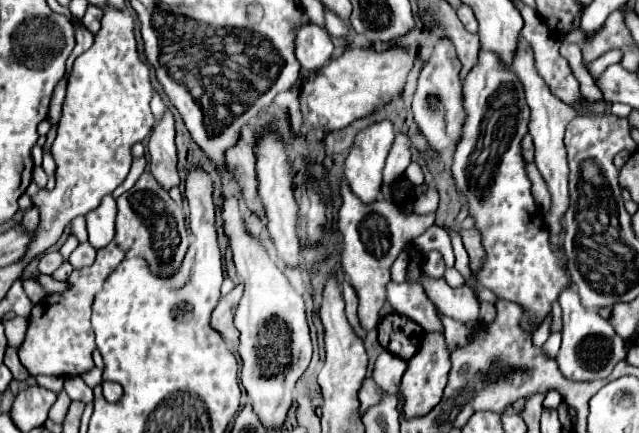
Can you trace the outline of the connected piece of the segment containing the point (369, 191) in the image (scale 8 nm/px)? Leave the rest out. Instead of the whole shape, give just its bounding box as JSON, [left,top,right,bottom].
[345,121,395,203]

